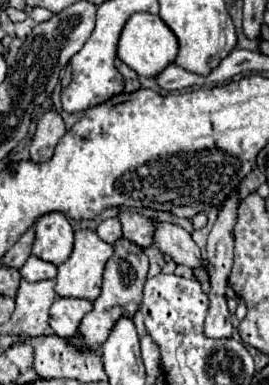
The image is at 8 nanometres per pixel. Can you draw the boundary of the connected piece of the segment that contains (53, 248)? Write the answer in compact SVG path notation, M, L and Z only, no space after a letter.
M49 212L35 222L35 242L33 256L51 262L55 266L63 264L73 250L73 228L65 214Z

